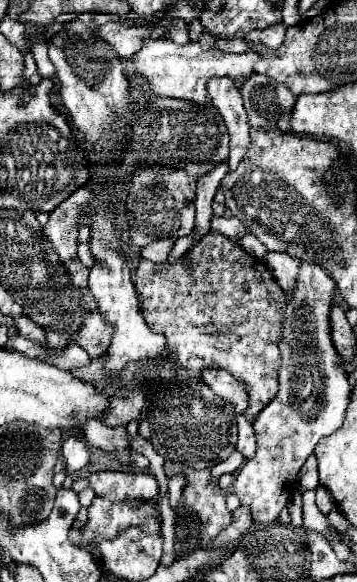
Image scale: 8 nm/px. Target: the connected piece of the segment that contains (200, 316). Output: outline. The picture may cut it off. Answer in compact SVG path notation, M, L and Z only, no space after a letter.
M207 233L199 245L189 253L191 265L185 267L179 259L177 263L153 263L147 259L139 261L135 271L135 289L141 301L141 313L147 325L155 333L163 333L169 345L169 359L185 367L191 375L199 377L205 367L227 369L237 381L245 385L249 395L249 407L245 417L253 423L261 407L277 395L277 373L281 365L279 355L279 335L281 335L281 309L285 307L285 293L277 285L271 269L257 257L247 255L235 241L227 239L221 233Z

